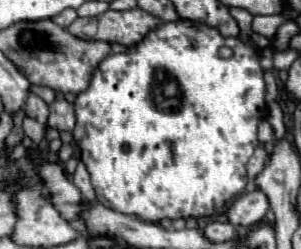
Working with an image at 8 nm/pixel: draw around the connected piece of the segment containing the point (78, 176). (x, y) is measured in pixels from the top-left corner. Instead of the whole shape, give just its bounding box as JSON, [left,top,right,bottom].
[71,162,95,200]

